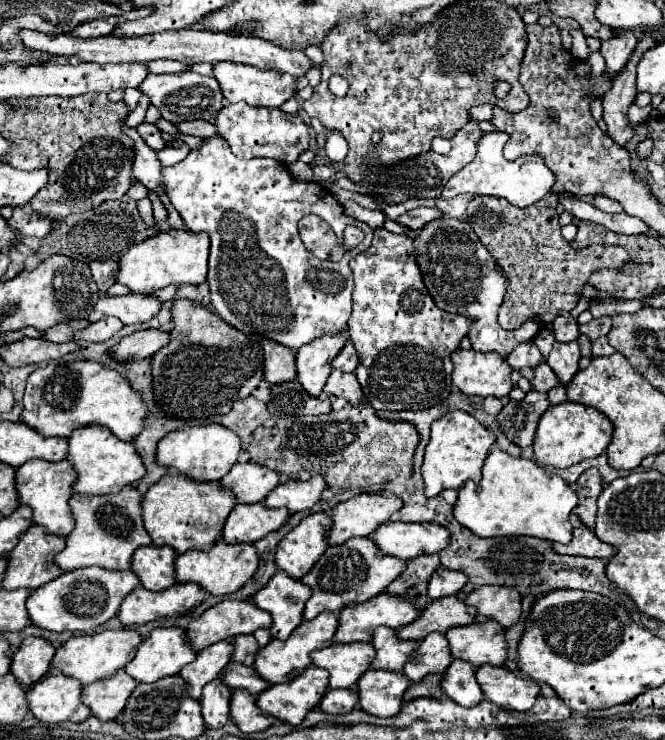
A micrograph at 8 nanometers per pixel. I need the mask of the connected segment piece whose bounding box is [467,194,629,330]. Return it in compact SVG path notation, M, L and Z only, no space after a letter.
M547 194L541 202L529 208L509 206L505 198L475 196L469 202L467 218L479 236L481 244L491 252L501 272L509 278L509 288L499 310L499 324L507 330L521 326L531 316L541 318L541 326L551 322L559 310L573 310L581 298L581 290L591 272L599 268L619 268L629 260L621 246L593 244L581 250L569 246L561 236L561 224L557 220L555 206L557 194Z

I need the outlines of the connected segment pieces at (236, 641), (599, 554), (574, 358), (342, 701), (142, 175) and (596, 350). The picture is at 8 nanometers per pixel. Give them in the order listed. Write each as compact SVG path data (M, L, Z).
M253 634L237 636L237 638L233 638L233 656L231 656L231 660L241 662L245 666L253 666L257 650L259 650L259 646L257 646Z
M571 514L569 516L573 526L573 538L569 544L553 544L553 550L557 554L575 554L575 556L595 556L595 558L611 558L615 554L615 548L611 544L601 542L593 530L583 526L583 522Z
M555 342L553 350L547 358L547 364L559 378L561 386L567 386L573 374L579 370L579 346L577 342Z
M327 690L319 708L327 714L345 714L357 706L355 690Z
M125 126L125 134L129 134L135 140L135 162L133 162L133 176L143 182L151 192L155 192L157 196L165 194L165 184L161 178L161 162L157 158L155 150L149 150L149 146L145 146L143 138L137 134L135 128Z
M601 336L601 338L597 338L595 342L593 342L593 358L597 358L597 356L611 356L615 350L613 350L613 346L607 342L607 336Z

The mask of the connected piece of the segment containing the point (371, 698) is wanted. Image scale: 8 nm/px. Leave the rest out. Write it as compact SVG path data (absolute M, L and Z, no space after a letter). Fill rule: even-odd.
M367 670L359 682L359 706L367 714L389 718L399 714L403 692L409 688L409 680L401 672L385 672L385 670Z

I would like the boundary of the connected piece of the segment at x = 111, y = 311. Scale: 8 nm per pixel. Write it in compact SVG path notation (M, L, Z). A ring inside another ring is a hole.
M101 296L93 308L93 322L107 316L115 316L123 324L149 322L161 310L161 304L163 302L157 296Z

